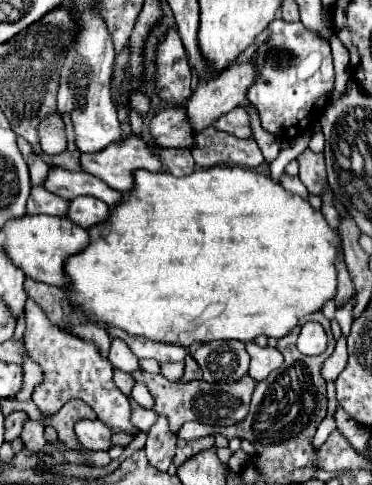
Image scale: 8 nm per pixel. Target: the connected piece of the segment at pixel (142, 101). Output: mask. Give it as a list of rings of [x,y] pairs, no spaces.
[[[132,93],[130,95],[130,107],[134,107],[140,115],[146,115],[148,113],[148,107],[150,107],[150,99],[144,95],[144,93]]]

